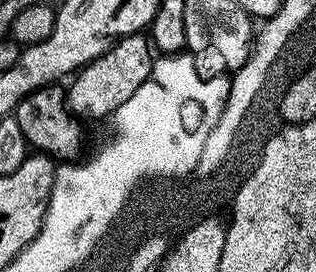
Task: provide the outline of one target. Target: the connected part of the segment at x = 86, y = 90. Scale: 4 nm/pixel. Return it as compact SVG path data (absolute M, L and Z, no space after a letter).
M143 32L122 36L111 44L105 54L99 55L75 74L70 92L71 112L78 117L90 115L96 119L112 115L150 76L153 67L150 53L152 45Z

